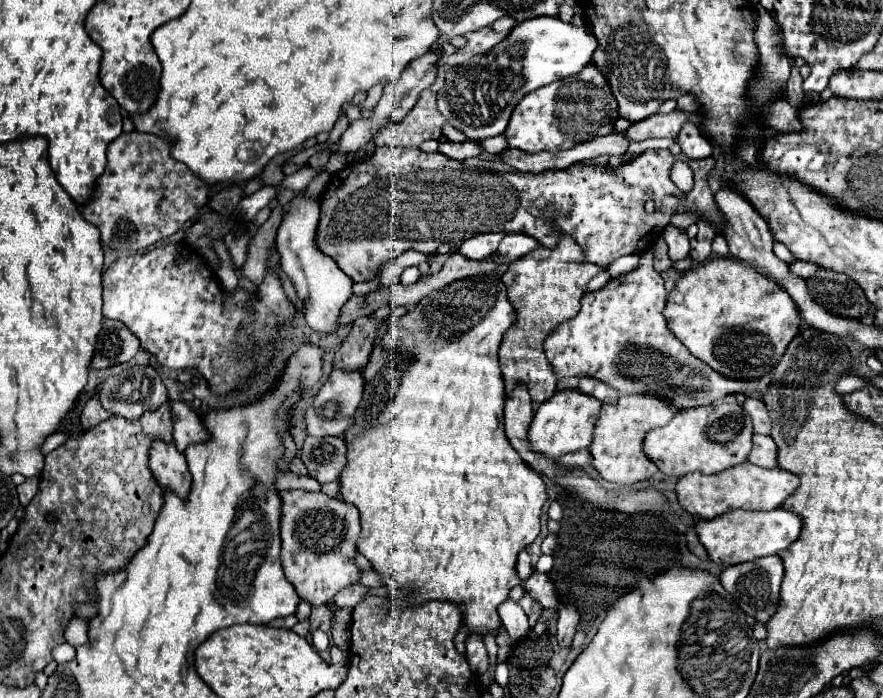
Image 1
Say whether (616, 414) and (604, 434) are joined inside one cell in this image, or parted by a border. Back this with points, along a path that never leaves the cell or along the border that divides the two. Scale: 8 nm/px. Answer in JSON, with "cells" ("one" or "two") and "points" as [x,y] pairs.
{"cells":"one","points":[[611,424]]}

